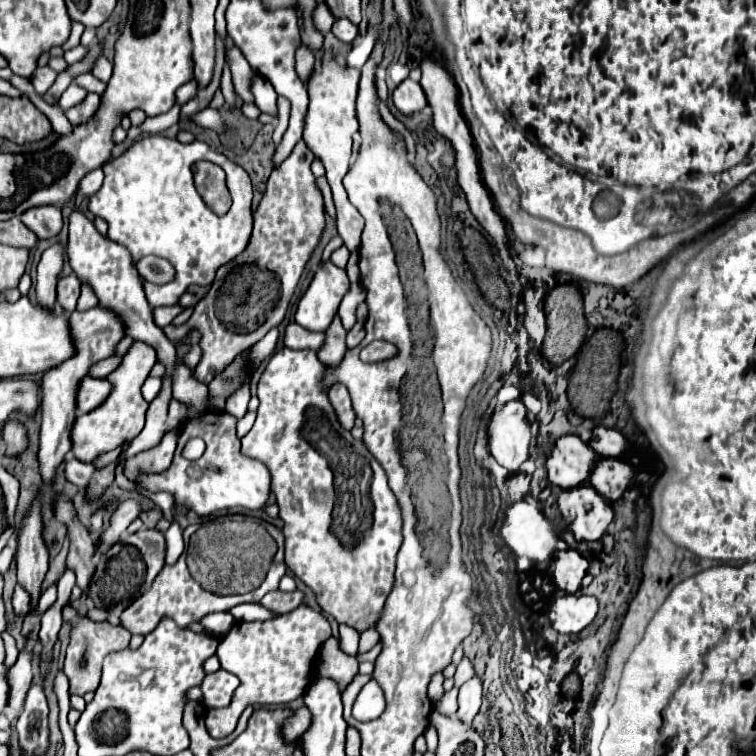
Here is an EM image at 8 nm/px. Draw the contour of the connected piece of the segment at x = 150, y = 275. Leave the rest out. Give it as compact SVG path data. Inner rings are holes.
M154 255L144 257L138 263L138 273L152 283L168 283L174 279L174 267L166 259L160 259Z

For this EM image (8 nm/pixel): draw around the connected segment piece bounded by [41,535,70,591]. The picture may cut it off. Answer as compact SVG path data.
M69 536L65 537L62 549L50 561L48 571L41 585L41 591L45 591L52 583L58 580L66 569L66 557L70 546Z

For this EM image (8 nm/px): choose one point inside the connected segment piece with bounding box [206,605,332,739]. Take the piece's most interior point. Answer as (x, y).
(274, 660)

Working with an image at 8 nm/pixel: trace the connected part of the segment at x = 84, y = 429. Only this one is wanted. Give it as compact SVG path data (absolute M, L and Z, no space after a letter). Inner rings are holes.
M136 341L128 353L124 355L120 367L110 373L106 379L114 385L110 397L100 405L96 407L94 411L86 413L86 415L80 415L74 423L74 429L72 429L72 453L76 459L84 461L84 463L92 463L96 461L102 453L108 453L112 449L124 449L126 445L132 443L132 439L142 431L144 427L144 413L148 409L148 403L146 399L142 397L142 385L146 381L146 377L150 375L150 369L154 367L156 363L156 351L142 343L142 341Z

